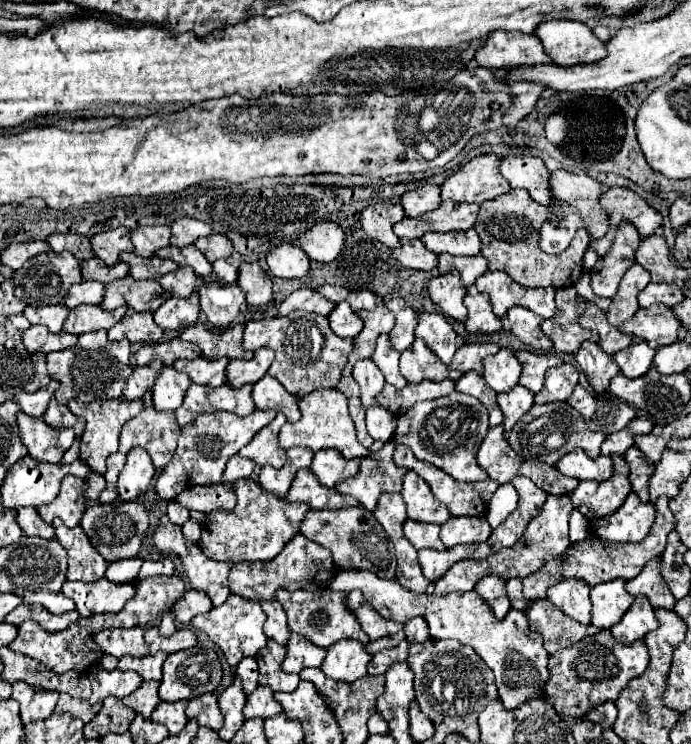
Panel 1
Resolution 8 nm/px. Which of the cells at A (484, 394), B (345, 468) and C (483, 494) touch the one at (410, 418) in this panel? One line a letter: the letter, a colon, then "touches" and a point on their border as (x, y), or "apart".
A: touches (478, 401)
B: apart
C: touches (438, 466)

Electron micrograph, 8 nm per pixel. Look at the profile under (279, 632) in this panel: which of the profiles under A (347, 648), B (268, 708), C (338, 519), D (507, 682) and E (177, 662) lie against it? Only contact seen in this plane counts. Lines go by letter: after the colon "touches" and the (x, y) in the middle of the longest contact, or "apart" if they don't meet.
A: apart
B: apart
C: touches (321, 546)
D: touches (333, 578)
E: apart

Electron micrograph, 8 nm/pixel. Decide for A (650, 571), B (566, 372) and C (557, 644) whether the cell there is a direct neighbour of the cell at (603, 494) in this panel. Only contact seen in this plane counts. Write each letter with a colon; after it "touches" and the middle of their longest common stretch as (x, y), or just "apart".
A: apart
B: apart
C: apart

